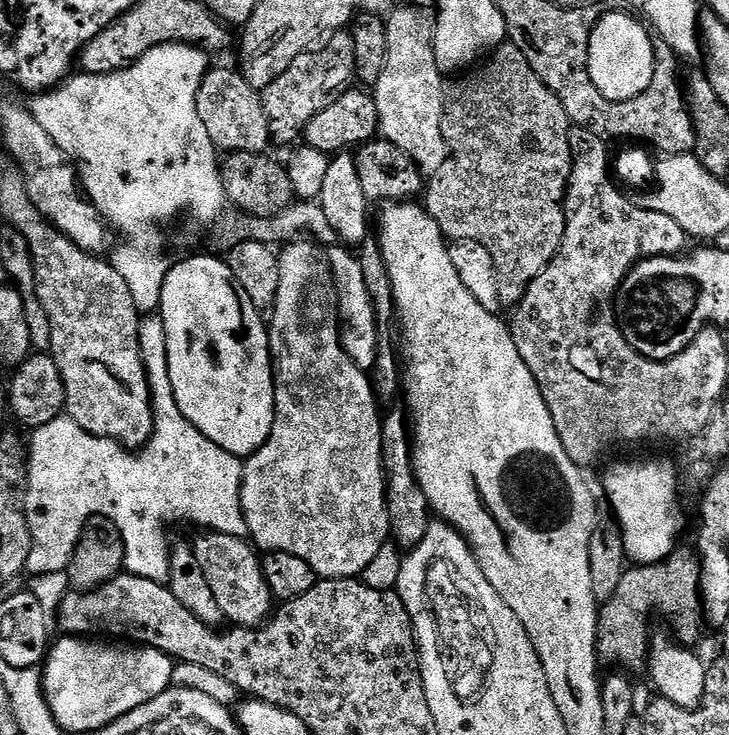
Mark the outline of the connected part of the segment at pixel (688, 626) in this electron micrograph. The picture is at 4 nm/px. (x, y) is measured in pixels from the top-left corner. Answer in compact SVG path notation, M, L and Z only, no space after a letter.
M677 547L675 552L656 564L629 567L622 574L622 582L618 582L618 590L599 605L596 651L605 665L620 663L616 665L629 673L647 665L650 651L648 612L660 611L664 616L672 616L674 636L679 643L696 646L699 642L700 631L706 628L704 607L700 601L700 557L691 547L688 548Z

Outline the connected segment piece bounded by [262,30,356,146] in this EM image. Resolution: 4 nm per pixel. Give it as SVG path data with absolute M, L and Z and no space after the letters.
M341 30L324 46L321 52L309 50L294 58L286 74L278 74L278 78L274 78L274 82L270 82L270 86L263 89L262 99L273 145L295 145L303 137L304 127L308 125L310 118L314 118L314 114L322 114L322 110L326 110L326 106L332 104L333 97L345 91L351 85L348 83L353 83L356 63L351 35Z

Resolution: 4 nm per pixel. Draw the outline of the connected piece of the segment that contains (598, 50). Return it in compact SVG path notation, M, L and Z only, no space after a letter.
M605 11L595 24L588 43L587 64L591 82L610 101L630 101L644 93L653 81L653 74L658 71L649 29L637 17L630 16Z

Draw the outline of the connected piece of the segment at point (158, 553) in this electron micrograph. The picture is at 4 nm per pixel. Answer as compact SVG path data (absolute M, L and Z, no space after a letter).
M148 314L140 321L140 353L144 359L144 369L148 371L148 385L152 391L152 417L154 418L154 430L152 437L149 438L147 444L138 451L130 451L122 447L116 440L102 439L100 436L94 436L89 432L82 430L72 416L62 414L53 422L48 422L40 428L33 429L31 440L28 440L28 459L27 459L27 487L24 497L23 509L27 516L27 525L30 528L30 536L32 538L32 549L30 549L30 557L26 564L25 571L30 575L48 576L58 572L63 573L68 564L71 562L73 555L76 553L78 538L85 528L86 522L92 516L104 516L110 518L119 532L122 534L124 542L124 568L133 576L141 576L149 578L150 581L158 581L165 583L169 576L170 570L170 552L171 543L168 540L168 520L189 520L192 524L197 524L200 530L209 532L221 532L222 534L230 534L231 536L248 536L248 527L244 521L242 514L242 506L240 505L240 487L242 486L242 478L244 477L244 465L241 457L230 454L226 450L222 450L222 446L218 446L214 442L210 442L210 438L206 438L206 434L202 434L190 421L182 414L182 410L178 410L178 402L174 398L174 386L170 386L170 374L168 373L168 351L166 350L166 326L162 322L162 318L158 314Z

